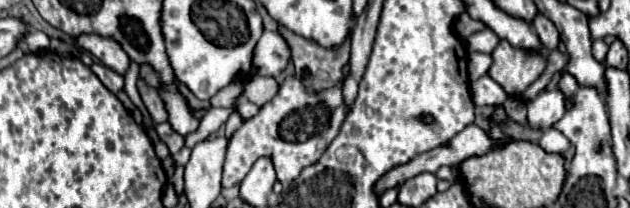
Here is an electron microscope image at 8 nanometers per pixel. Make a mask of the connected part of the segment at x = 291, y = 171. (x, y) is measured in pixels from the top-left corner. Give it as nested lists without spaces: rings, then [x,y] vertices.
[[[287,77],[279,93],[267,105],[263,105],[255,117],[247,119],[229,139],[223,165],[223,187],[239,185],[259,157],[271,159],[281,185],[295,181],[305,167],[321,159],[325,149],[337,137],[345,115],[347,109],[341,99],[341,85],[317,95],[307,95],[295,77]]]

